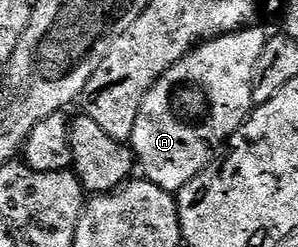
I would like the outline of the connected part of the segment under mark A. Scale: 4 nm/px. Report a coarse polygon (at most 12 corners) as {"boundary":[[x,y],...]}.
{"boundary":[[268,32],[200,42],[153,84],[129,140],[177,193],[253,110]]}

